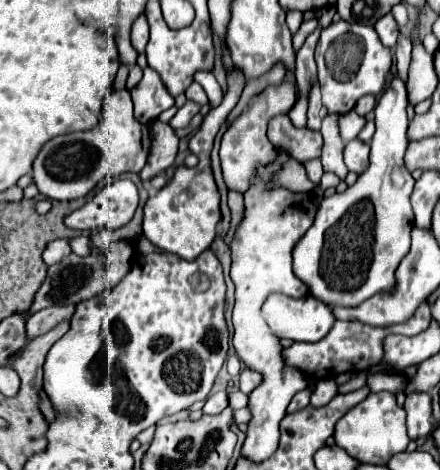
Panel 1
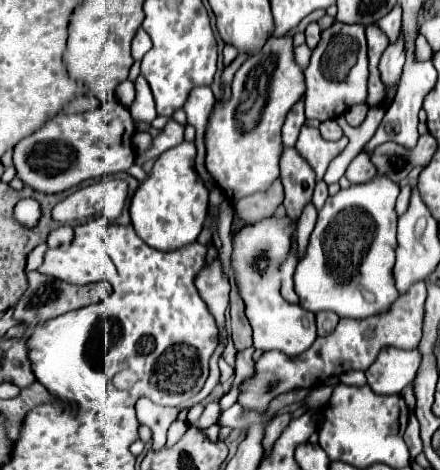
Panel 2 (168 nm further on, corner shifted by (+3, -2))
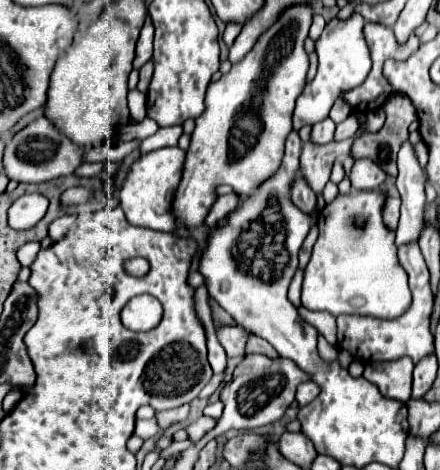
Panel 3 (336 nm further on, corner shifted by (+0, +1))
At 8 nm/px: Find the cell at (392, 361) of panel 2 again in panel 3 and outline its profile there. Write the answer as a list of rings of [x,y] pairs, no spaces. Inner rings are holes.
[[[400,358],[396,362],[366,362],[362,376],[376,384],[382,396],[408,402],[412,392],[412,370],[414,364],[410,358]]]

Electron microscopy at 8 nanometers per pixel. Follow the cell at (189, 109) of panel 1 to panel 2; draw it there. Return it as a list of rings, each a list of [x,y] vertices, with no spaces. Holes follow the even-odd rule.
[[[169,121],[165,127],[163,127],[163,133],[159,135],[159,137],[155,137],[155,141],[153,141],[153,149],[149,151],[149,153],[145,153],[145,157],[141,157],[141,155],[137,155],[137,165],[145,165],[147,161],[151,161],[151,159],[157,159],[161,153],[165,153],[165,151],[169,151],[169,149],[173,149],[173,147],[177,147],[179,143],[183,143],[183,125],[179,125],[177,121]]]

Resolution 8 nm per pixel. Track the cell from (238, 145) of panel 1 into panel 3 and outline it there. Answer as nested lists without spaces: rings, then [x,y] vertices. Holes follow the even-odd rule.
[[[312,4],[288,6],[228,74],[210,82],[206,92],[208,110],[196,118],[182,180],[172,202],[172,214],[186,228],[204,224],[216,202],[218,186],[230,184],[238,196],[246,196],[280,166],[286,136],[292,132],[294,102],[306,86],[308,54],[304,40],[312,16]]]

